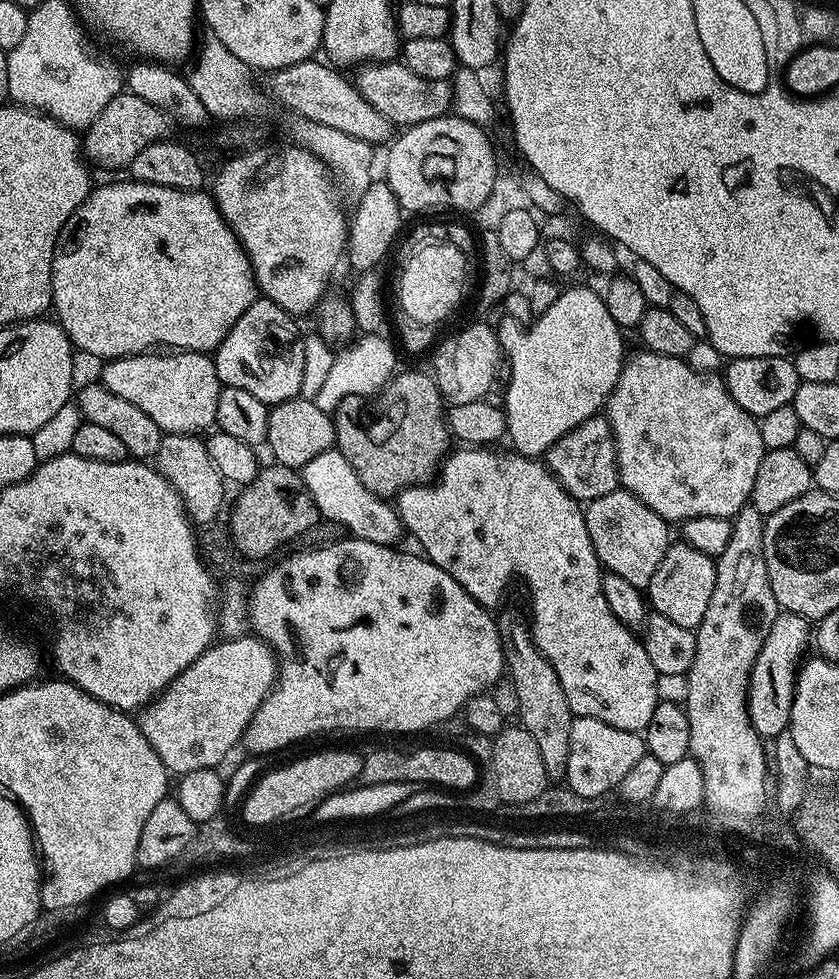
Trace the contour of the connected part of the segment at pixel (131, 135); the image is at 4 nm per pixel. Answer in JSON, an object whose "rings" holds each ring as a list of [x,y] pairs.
{"rings":[[[129,90],[120,91],[116,97],[110,99],[97,120],[83,133],[83,155],[100,168],[127,169],[134,162],[134,157],[146,150],[146,146],[169,135],[168,124],[170,125],[169,115],[158,106],[146,102]]]}

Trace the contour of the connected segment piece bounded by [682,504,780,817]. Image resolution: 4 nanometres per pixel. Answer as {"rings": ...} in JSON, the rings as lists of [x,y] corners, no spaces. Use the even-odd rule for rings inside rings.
{"rings":[[[751,504],[745,505],[733,517],[729,545],[716,560],[715,586],[709,609],[694,630],[696,653],[686,673],[688,697],[682,700],[690,722],[690,755],[700,764],[704,779],[704,804],[731,817],[763,812],[764,803],[770,800],[770,764],[764,756],[765,741],[756,733],[748,717],[748,679],[758,650],[762,650],[762,642],[766,642],[766,634],[770,634],[770,626],[774,626],[774,618],[780,613],[766,570],[764,522],[765,517]]]}

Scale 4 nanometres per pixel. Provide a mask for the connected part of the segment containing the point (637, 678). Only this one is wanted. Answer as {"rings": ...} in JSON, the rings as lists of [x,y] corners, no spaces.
{"rings":[[[460,446],[456,449],[449,451],[448,455],[444,457],[438,475],[426,484],[415,484],[413,488],[403,488],[400,491],[399,496],[395,497],[394,507],[396,512],[400,515],[400,523],[404,525],[407,535],[413,536],[414,539],[420,543],[419,551],[423,553],[427,559],[431,560],[433,564],[436,564],[442,570],[446,570],[446,574],[450,574],[454,578],[454,582],[458,582],[458,586],[462,586],[462,590],[466,590],[466,594],[470,594],[470,598],[474,598],[478,603],[483,604],[485,608],[492,610],[495,609],[495,604],[499,602],[504,596],[504,591],[508,588],[508,583],[517,576],[518,579],[524,580],[524,584],[528,587],[528,600],[532,603],[532,616],[530,615],[530,627],[532,629],[532,640],[538,646],[538,650],[546,659],[550,662],[550,666],[554,666],[554,674],[558,674],[558,682],[562,682],[562,690],[566,690],[566,702],[570,702],[570,710],[573,717],[589,716],[590,718],[598,718],[602,722],[610,722],[610,726],[618,726],[618,730],[630,730],[631,732],[643,733],[644,729],[648,727],[650,718],[654,718],[654,710],[658,701],[661,699],[660,688],[658,683],[658,677],[654,666],[650,666],[650,654],[646,654],[641,637],[637,635],[633,629],[626,627],[622,622],[618,622],[618,618],[614,614],[614,610],[610,610],[610,602],[606,602],[604,597],[604,576],[602,575],[602,565],[600,559],[596,557],[596,551],[594,546],[590,542],[590,534],[586,530],[586,518],[584,517],[584,508],[581,501],[575,500],[566,489],[563,488],[556,480],[556,475],[548,468],[547,463],[543,459],[533,458],[530,456],[521,456],[519,452],[515,450],[507,450],[508,452],[496,452],[500,450],[493,450],[488,446]]]}

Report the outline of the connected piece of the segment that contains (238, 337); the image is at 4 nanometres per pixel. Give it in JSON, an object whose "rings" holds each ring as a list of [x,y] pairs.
{"rings":[[[257,298],[216,347],[214,359],[221,385],[246,390],[269,406],[297,399],[302,386],[305,337],[300,336],[296,324],[299,323],[282,306]]]}

